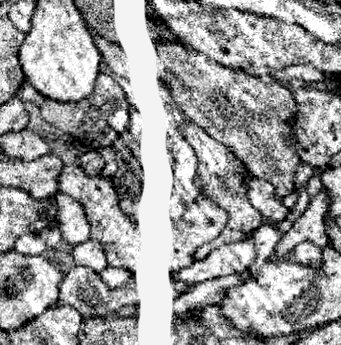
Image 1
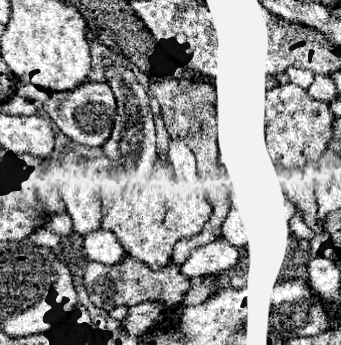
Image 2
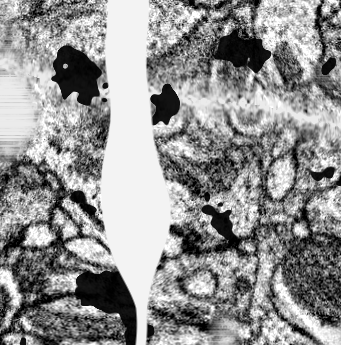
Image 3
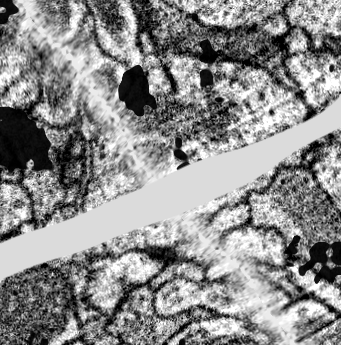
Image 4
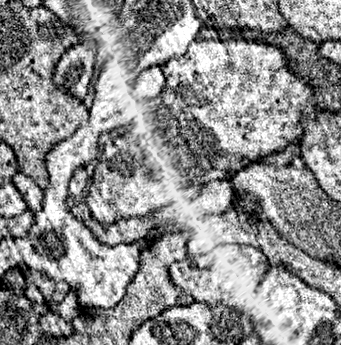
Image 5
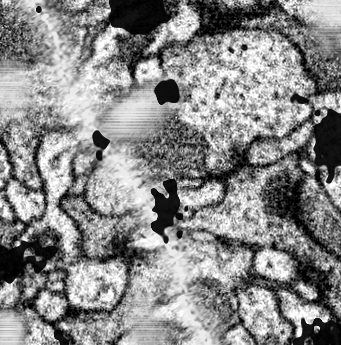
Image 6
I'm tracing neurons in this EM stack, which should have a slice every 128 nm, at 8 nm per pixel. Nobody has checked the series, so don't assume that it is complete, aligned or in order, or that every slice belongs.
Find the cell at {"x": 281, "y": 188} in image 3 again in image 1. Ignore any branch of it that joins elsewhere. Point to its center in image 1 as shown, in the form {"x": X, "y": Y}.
{"x": 70, "y": 216}

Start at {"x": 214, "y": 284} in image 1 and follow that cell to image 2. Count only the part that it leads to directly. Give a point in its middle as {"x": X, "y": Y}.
{"x": 141, "y": 318}

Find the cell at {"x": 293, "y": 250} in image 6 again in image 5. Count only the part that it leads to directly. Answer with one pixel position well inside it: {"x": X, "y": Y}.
{"x": 242, "y": 223}

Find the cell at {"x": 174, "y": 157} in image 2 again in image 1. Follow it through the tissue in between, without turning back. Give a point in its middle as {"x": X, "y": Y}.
{"x": 263, "y": 197}

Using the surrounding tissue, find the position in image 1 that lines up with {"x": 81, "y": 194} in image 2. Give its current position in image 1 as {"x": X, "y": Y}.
{"x": 62, "y": 200}

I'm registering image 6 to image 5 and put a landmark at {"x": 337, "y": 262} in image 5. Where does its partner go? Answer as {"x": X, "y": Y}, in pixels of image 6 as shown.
{"x": 337, "y": 261}

